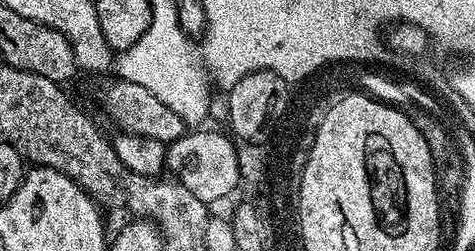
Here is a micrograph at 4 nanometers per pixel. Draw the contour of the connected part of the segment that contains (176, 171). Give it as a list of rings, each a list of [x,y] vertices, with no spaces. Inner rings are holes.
[[[203,130],[184,131],[181,138],[167,145],[166,171],[178,183],[184,184],[189,191],[197,194],[197,198],[201,198],[204,204],[211,206],[214,205],[214,200],[223,200],[227,192],[233,191],[237,186],[240,187],[240,149],[226,131],[225,133],[199,131]]]

